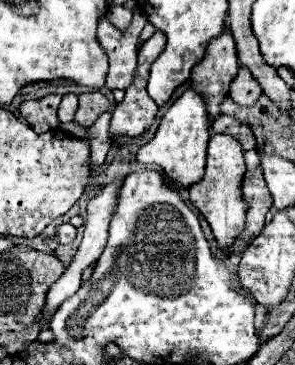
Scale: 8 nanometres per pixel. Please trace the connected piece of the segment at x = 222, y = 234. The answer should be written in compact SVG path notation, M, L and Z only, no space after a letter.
M211 135L207 145L207 167L201 181L193 183L191 203L205 215L209 221L215 239L219 241L219 249L225 251L233 239L237 237L239 229L245 227L245 201L241 197L241 177L245 173L243 149L235 137L229 135Z

